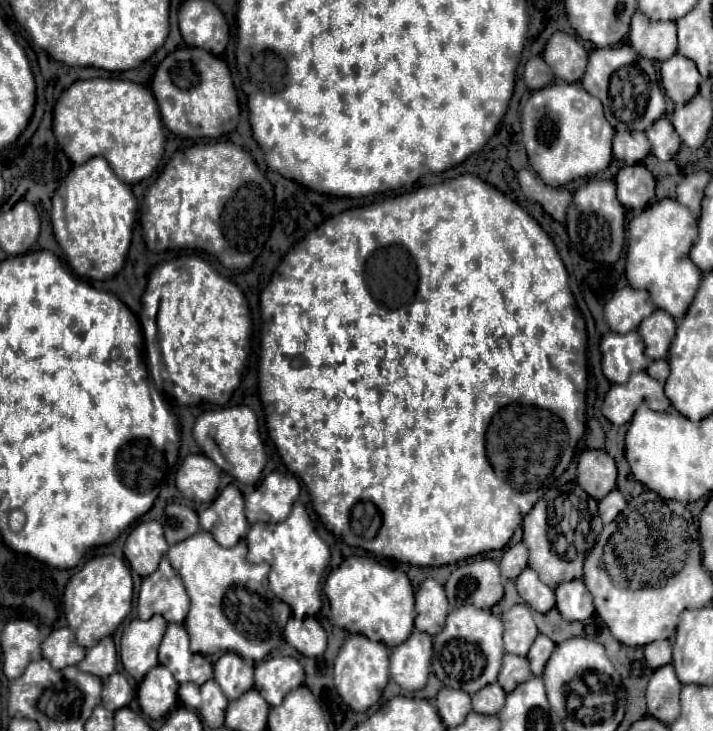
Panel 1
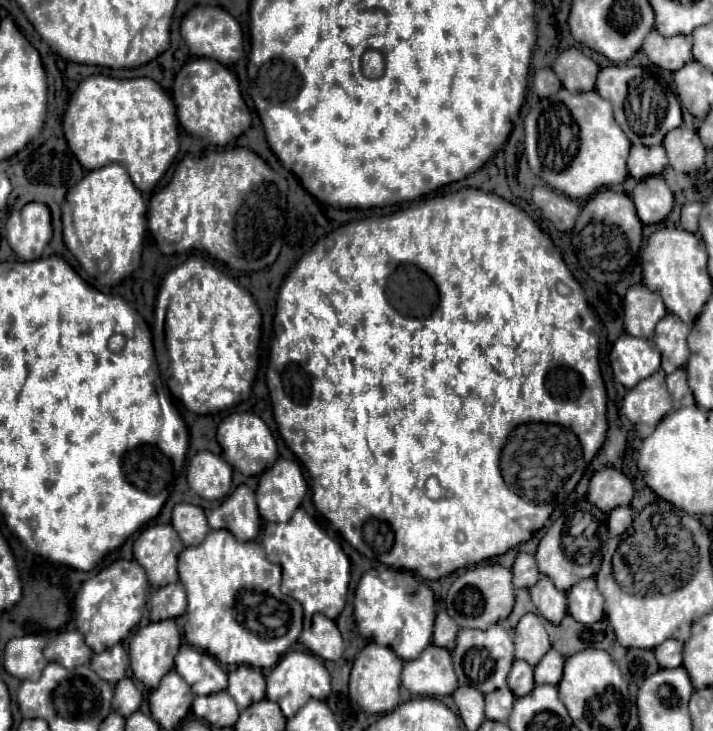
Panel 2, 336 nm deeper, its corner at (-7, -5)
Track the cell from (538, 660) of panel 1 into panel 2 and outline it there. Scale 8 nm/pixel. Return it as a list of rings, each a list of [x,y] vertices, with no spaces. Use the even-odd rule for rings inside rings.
[[[551,648],[535,666],[535,684],[559,684],[563,678],[563,664],[565,658]]]

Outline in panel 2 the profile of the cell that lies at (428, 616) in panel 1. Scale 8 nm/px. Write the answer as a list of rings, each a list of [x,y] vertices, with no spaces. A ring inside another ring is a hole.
[[[445,610],[437,612],[433,644],[435,646],[443,646],[447,650],[453,650],[455,648],[455,640],[457,640],[457,632],[459,632],[459,626],[455,626],[455,622],[451,622],[451,618],[447,618],[447,612]]]

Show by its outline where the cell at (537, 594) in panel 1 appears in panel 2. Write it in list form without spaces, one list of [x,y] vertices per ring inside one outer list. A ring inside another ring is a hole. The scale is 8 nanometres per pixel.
[[[541,576],[541,580],[533,588],[529,588],[529,592],[533,604],[537,606],[537,612],[545,620],[553,624],[559,624],[563,620],[563,616],[567,614],[567,596],[565,592],[557,590],[547,576]]]

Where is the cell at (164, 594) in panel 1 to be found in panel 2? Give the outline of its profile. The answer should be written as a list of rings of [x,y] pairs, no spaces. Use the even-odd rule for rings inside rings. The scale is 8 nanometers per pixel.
[[[181,582],[161,586],[153,590],[149,598],[149,614],[153,622],[159,622],[163,618],[177,618],[187,608],[187,596]]]

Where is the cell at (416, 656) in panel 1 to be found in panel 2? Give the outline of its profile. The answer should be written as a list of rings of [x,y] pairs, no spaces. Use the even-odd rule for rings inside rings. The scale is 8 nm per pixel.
[[[427,646],[423,654],[403,666],[403,686],[413,696],[447,696],[457,690],[451,652],[441,646]]]

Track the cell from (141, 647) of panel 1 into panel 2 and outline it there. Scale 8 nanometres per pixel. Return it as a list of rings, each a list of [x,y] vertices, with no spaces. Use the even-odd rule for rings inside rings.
[[[175,620],[151,622],[129,642],[129,660],[135,679],[147,688],[159,686],[165,672],[173,668],[173,658],[181,646],[181,634]],[[167,654],[167,666],[165,666]]]

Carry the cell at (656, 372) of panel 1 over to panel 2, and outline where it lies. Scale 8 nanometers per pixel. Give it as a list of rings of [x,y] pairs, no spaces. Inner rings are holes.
[[[685,368],[675,370],[673,374],[667,376],[667,386],[671,390],[671,394],[675,396],[675,400],[681,400],[683,396],[689,394],[689,386],[687,386],[687,372]]]

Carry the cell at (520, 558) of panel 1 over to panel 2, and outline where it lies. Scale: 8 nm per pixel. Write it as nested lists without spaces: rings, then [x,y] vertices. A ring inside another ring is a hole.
[[[521,552],[517,556],[511,572],[513,572],[513,586],[515,588],[531,588],[541,578],[533,554],[525,554],[525,552]]]

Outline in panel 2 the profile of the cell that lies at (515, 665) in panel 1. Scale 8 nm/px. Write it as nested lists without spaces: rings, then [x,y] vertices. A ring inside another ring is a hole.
[[[515,660],[513,668],[507,676],[507,686],[511,688],[511,692],[519,698],[519,696],[527,696],[535,684],[533,684],[533,668],[523,662],[523,660]]]

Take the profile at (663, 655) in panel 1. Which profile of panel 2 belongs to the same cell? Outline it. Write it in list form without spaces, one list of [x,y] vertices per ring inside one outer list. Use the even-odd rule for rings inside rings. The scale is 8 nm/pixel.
[[[667,640],[655,648],[655,656],[661,668],[677,668],[683,660],[683,642]]]

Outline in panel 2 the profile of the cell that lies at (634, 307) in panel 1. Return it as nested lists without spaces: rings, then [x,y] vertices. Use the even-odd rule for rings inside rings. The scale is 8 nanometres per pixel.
[[[635,284],[627,290],[623,303],[625,330],[631,336],[653,338],[655,324],[667,314],[661,296],[647,290],[645,284]]]

